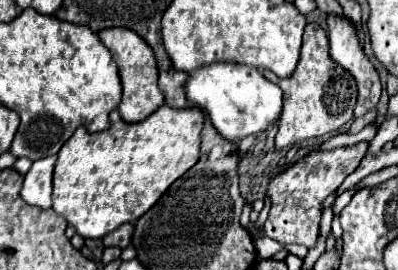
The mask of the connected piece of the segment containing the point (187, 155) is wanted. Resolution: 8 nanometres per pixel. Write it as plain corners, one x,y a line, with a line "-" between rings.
167,104
157,108
143,122
125,122
119,112
111,112
111,128
91,134
85,128
77,128
57,154
53,172
53,210
61,214
83,238
103,238
125,222
137,222
163,194
181,178
197,160
205,116
199,108
169,108

